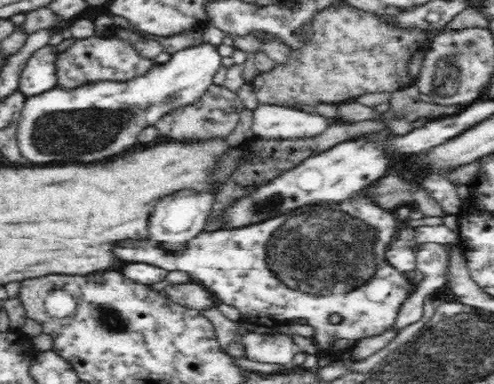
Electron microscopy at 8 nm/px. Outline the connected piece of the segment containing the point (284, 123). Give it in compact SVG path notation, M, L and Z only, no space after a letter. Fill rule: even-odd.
M259 103L252 110L253 130L263 138L305 138L315 136L339 122L339 118L325 118L317 112L291 110L291 106Z

